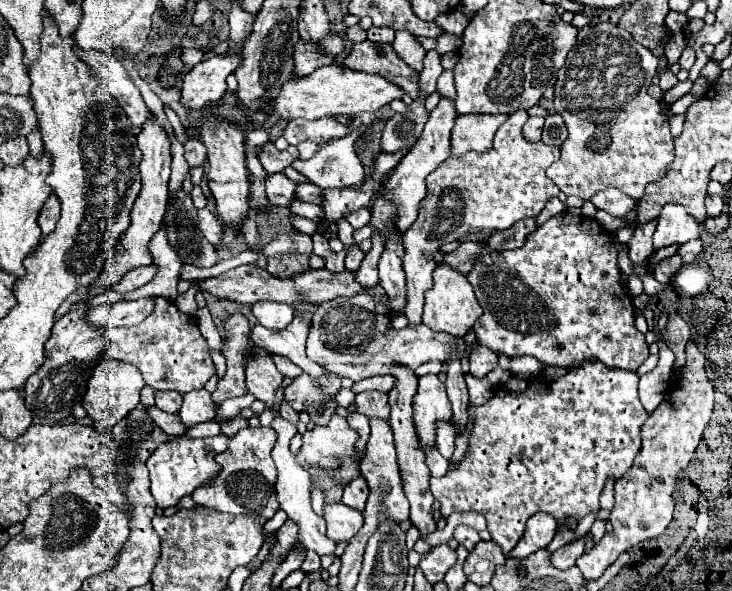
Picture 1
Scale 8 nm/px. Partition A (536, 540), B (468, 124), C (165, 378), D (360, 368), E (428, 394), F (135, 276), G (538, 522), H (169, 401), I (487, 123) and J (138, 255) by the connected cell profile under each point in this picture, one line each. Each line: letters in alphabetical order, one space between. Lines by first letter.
A G
B I
C
D
E
F
H
J

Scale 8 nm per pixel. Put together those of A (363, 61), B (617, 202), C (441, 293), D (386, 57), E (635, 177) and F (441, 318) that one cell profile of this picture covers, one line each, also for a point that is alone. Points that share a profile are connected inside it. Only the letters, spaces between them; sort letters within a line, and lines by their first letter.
A D
B
C F
E

